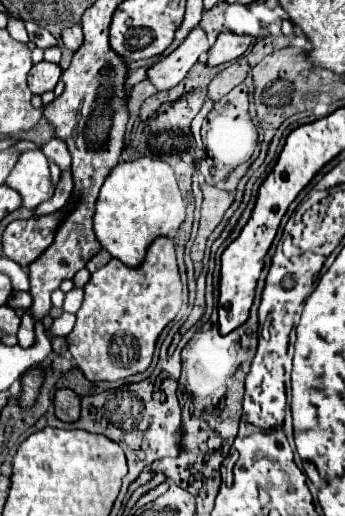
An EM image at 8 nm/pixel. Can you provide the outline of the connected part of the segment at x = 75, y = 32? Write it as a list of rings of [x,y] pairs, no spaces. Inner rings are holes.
[[[79,24],[77,26],[71,26],[71,28],[65,28],[65,32],[63,32],[63,44],[71,52],[79,50],[79,46],[83,44],[83,32],[81,32],[81,26]]]

